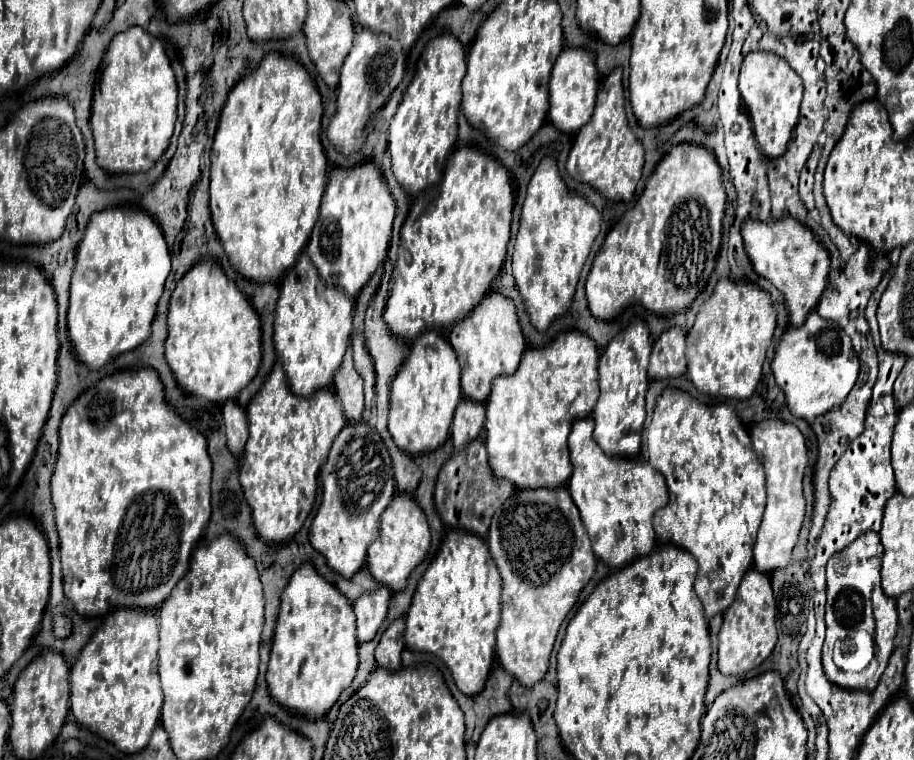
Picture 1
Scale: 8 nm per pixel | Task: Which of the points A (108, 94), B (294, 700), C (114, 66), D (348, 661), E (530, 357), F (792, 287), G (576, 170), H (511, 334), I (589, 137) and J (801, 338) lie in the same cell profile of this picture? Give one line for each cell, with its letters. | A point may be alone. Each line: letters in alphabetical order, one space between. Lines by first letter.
A C
B D
E
F
G I
H
J

